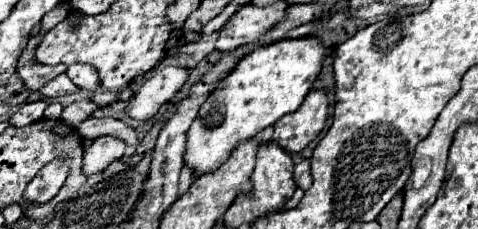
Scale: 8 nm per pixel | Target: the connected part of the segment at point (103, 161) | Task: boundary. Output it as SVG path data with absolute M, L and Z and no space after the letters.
M99 136L87 148L83 172L87 176L103 172L113 160L121 158L123 152L125 152L125 142L123 140L119 140L115 136Z

